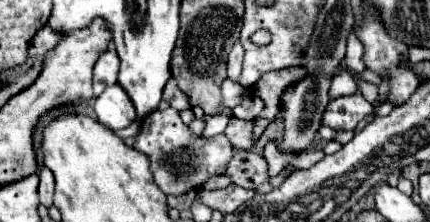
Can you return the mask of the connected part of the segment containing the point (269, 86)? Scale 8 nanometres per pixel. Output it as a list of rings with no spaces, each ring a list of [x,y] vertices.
[[[288,68],[288,70],[278,70],[278,72],[266,72],[260,78],[260,82],[254,86],[254,94],[258,94],[264,100],[264,110],[254,120],[256,124],[252,128],[252,138],[258,140],[262,136],[262,132],[266,130],[266,126],[278,114],[278,100],[282,96],[282,92],[290,84],[304,80],[306,74],[308,74],[306,68]]]

